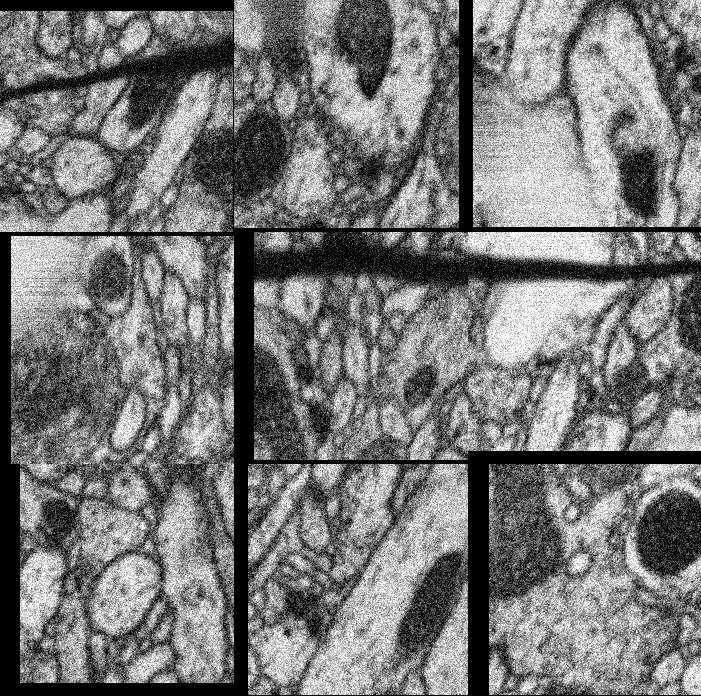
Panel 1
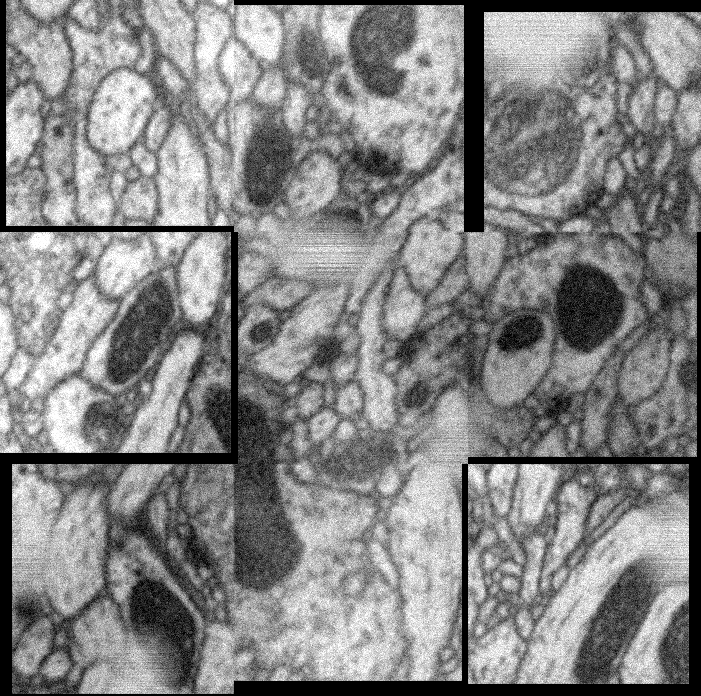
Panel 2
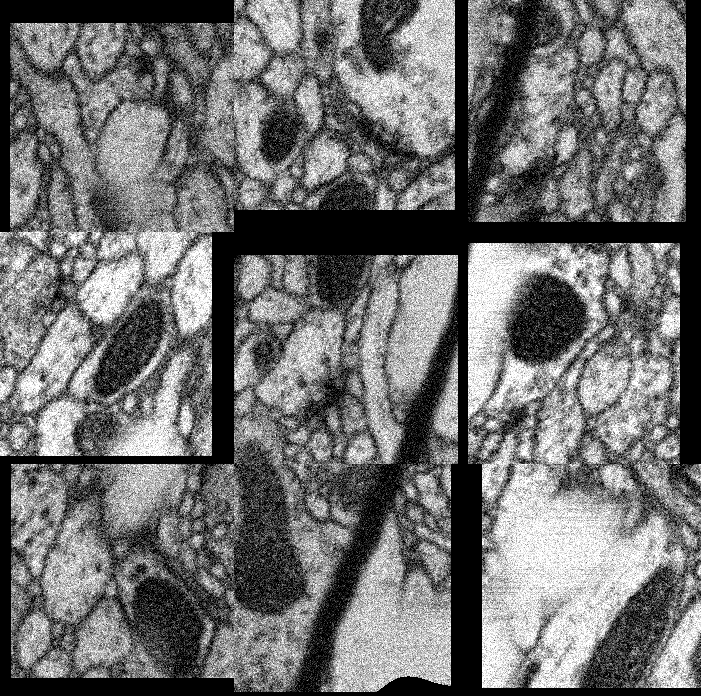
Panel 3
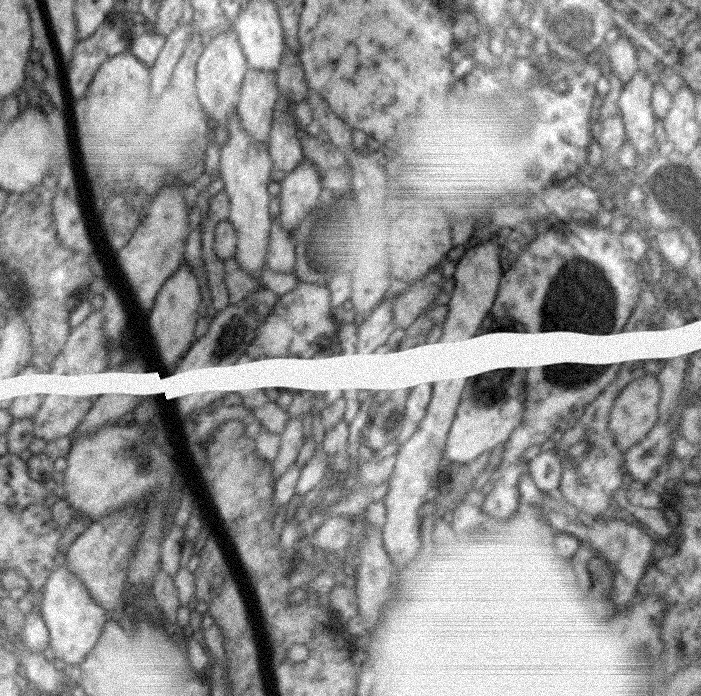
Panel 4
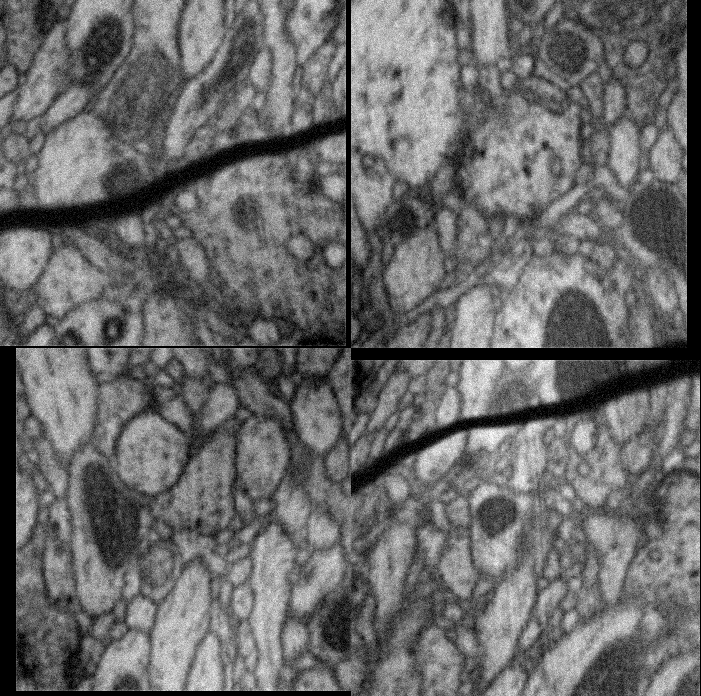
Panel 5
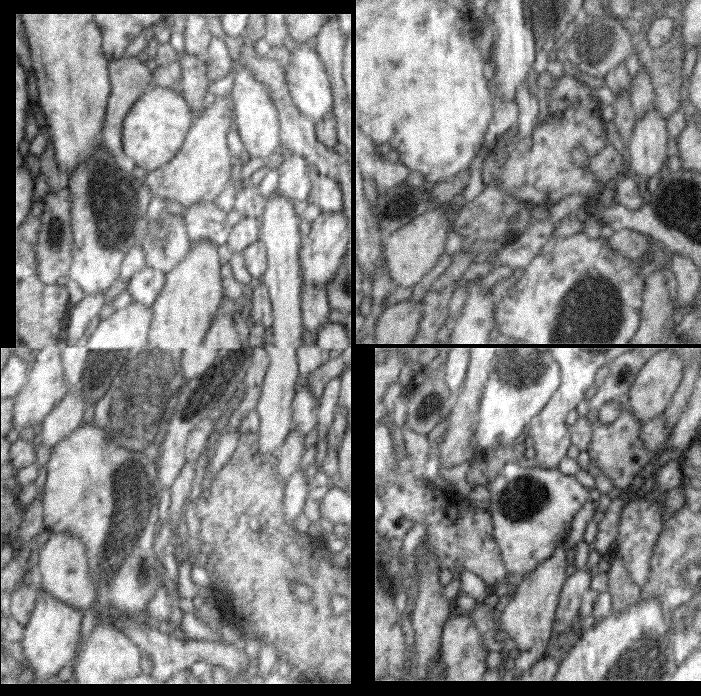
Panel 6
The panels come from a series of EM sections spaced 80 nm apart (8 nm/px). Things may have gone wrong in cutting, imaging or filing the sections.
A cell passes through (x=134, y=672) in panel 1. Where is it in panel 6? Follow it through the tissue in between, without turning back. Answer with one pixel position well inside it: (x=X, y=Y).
(x=166, y=245)

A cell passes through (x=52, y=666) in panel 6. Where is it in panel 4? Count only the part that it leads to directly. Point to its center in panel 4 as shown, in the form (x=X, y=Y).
(x=75, y=622)

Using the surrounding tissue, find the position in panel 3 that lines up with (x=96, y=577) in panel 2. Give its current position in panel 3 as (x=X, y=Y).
(x=99, y=571)

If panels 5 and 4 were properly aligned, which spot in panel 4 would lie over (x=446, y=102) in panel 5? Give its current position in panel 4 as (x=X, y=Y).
(x=443, y=92)

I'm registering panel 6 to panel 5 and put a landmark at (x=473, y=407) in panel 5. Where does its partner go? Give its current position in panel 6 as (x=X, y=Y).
(x=479, y=363)

